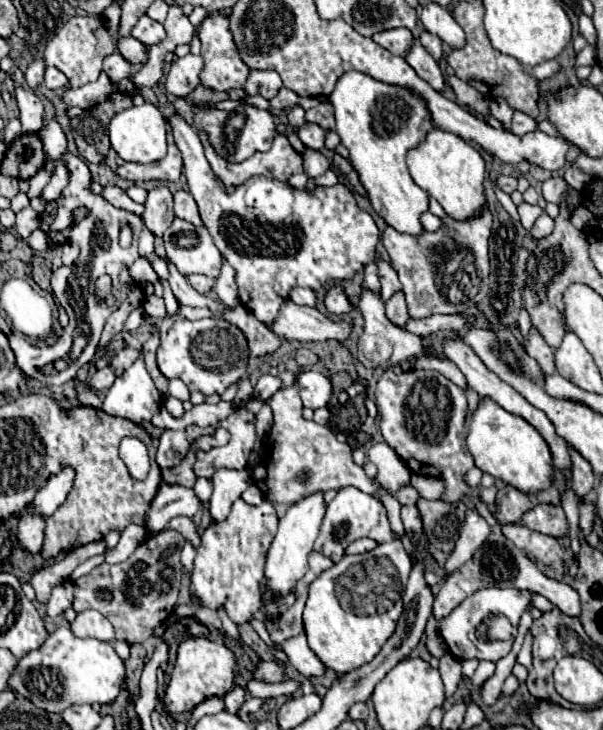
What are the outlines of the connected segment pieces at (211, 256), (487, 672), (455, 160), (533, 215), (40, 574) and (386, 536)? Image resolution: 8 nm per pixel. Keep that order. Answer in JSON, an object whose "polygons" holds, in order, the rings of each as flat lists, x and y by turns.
{"polygons":[[[175,219,163,235,167,259,171,259,181,275,201,273,211,279,219,275,221,255,205,227,195,227,183,219]],[[481,661,477,671,475,671,475,675,471,677,471,681,473,681,475,687,481,687,493,673,495,673,495,665,491,661]],[[435,127,415,151,407,153,407,167,413,181,439,201,451,219,467,221,481,217,485,211,485,161,459,135]],[[523,202,521,205,517,206,517,211,520,216,521,224,527,230,527,235,525,237,523,247,528,249,528,241,531,239,531,227,534,225,536,219,544,213,544,210,541,209,538,205,530,205,526,202]],[[93,541,93,543,87,543,87,545,81,545,81,547,75,547,73,551,69,551,69,555,53,565,47,565,43,569,39,569,33,577,31,577,31,585,37,593,37,601,41,603,47,603,49,595,51,595,51,589,69,581,69,575,73,573,73,569,83,563,85,559,93,557,93,555,101,555,105,553,107,545,105,541]],[[345,487,337,493,337,497,327,505,327,513,321,525,321,533,315,541,315,551,327,555,329,559,333,559,335,563,343,557,345,547,361,537,369,537,377,543,385,543,391,541,395,535,391,533,389,521,387,521,387,513,381,501,377,501,375,497,355,489,355,487]]]}

